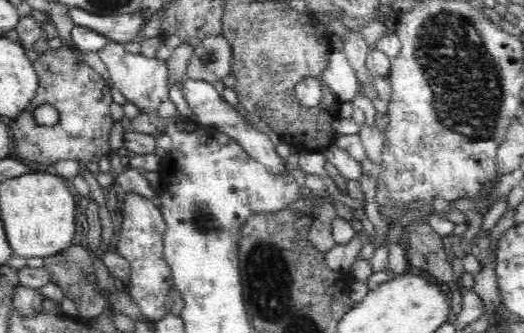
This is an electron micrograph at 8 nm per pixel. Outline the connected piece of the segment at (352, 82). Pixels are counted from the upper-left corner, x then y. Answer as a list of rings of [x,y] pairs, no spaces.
[[[337,39],[332,41],[329,62],[321,78],[330,86],[340,102],[351,101],[358,86],[354,68],[344,53],[343,45]]]

